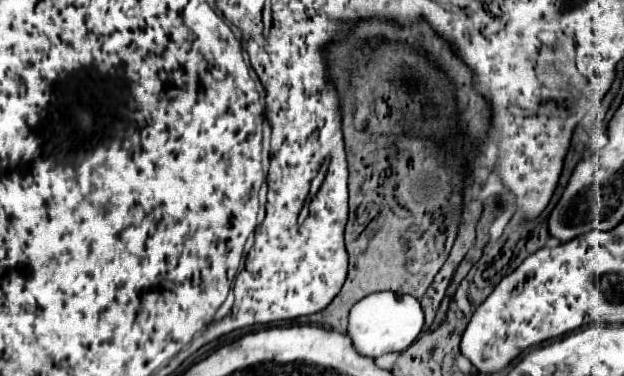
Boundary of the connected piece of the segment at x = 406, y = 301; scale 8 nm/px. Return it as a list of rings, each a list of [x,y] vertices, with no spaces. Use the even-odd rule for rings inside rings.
[[[380,291],[358,301],[348,319],[348,335],[364,357],[380,357],[384,353],[400,353],[408,349],[424,327],[424,311],[418,299],[412,295],[398,295],[394,291]]]

